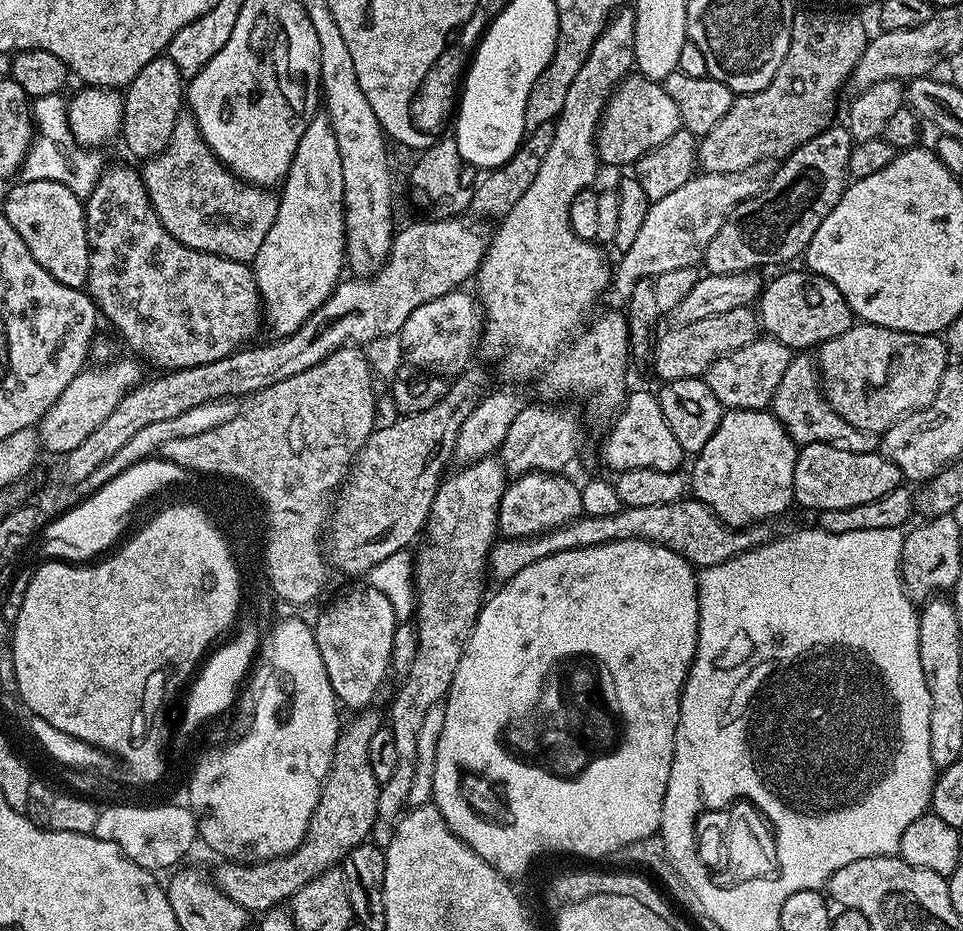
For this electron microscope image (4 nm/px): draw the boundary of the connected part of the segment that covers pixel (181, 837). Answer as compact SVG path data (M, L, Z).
M140 802L117 803L99 809L94 834L99 840L114 842L114 846L118 846L131 860L138 862L138 866L147 868L149 872L159 873L160 868L175 869L181 863L179 860L198 844L196 815L183 803L160 804L157 808L143 808L136 804Z

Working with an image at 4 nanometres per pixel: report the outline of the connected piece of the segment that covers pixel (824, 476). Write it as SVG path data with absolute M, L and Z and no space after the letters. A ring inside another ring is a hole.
M806 444L796 454L792 499L797 505L816 508L815 511L821 513L874 502L874 498L890 494L890 490L901 487L901 484L898 466L894 466L894 462L887 460L879 451L854 454L829 444Z

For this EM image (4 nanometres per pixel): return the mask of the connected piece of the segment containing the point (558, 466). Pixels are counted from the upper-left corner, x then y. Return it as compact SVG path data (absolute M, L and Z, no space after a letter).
M539 402L540 404L532 404L530 403L527 406L524 406L521 412L518 414L516 418L514 418L514 422L509 426L509 432L505 436L504 444L501 445L498 451L498 459L501 464L504 466L505 473L511 474L513 477L524 476L527 472L551 472L553 474L560 474L565 471L564 467L567 466L568 463L571 462L572 459L576 456L576 451L580 448L580 420L575 416L574 413L571 412L568 408L556 408L560 406L553 406L548 402Z

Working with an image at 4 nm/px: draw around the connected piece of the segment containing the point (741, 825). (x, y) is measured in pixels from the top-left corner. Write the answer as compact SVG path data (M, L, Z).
M743 800L726 802L714 809L716 820L722 826L726 834L726 843L722 845L724 851L724 865L720 869L713 870L708 867L705 871L712 888L720 892L736 892L740 889L742 880L748 880L752 876L770 876L776 868L774 860L774 846L780 846L780 832L771 821L768 811L754 803Z

